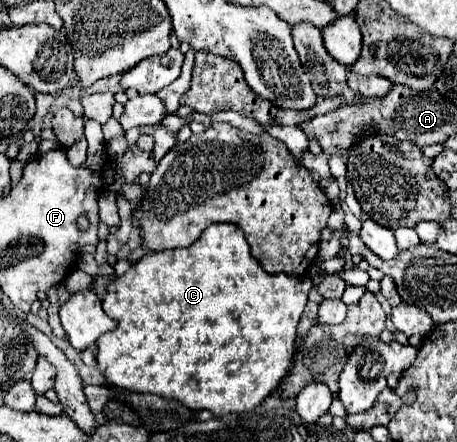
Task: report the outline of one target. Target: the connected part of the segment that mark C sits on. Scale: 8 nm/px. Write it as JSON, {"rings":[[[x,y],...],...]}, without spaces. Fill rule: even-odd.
{"rings":[[[223,223],[223,225],[209,225],[203,235],[185,249],[169,249],[169,251],[159,251],[159,253],[147,253],[145,257],[141,257],[137,263],[133,263],[125,275],[113,279],[107,287],[107,295],[103,299],[103,311],[117,321],[117,327],[111,333],[105,333],[97,339],[97,367],[99,371],[107,377],[109,385],[115,387],[123,387],[127,391],[133,393],[153,393],[153,395],[161,395],[165,399],[175,399],[185,403],[185,407],[193,409],[193,411],[211,411],[213,415],[221,417],[227,413],[245,413],[245,411],[253,411],[265,397],[269,397],[281,377],[285,377],[285,373],[291,367],[293,361],[293,353],[295,353],[295,337],[297,337],[297,323],[299,317],[307,305],[307,293],[313,287],[313,283],[307,277],[287,277],[287,275],[269,275],[261,269],[261,265],[257,263],[257,259],[253,259],[249,255],[249,245],[245,241],[245,235],[241,229],[237,229],[231,223]]]}

